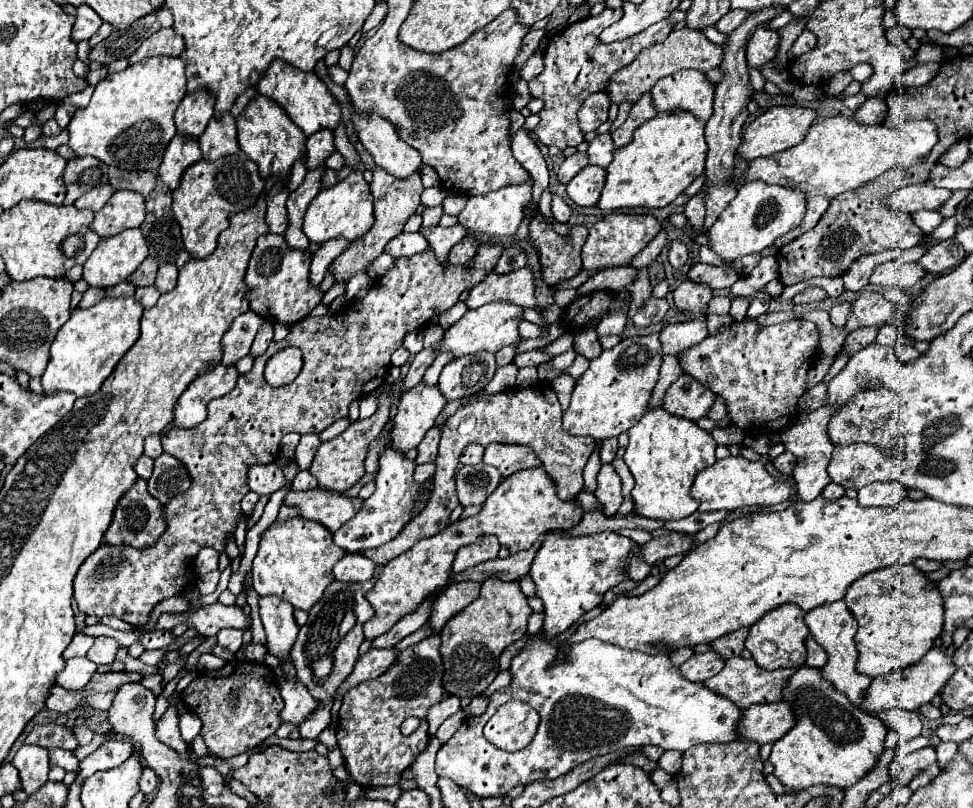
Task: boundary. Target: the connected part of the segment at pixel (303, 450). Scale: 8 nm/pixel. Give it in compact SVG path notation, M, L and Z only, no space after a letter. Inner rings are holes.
M303 434L301 436L299 446L295 450L295 460L297 460L297 464L299 464L301 470L307 470L309 468L309 464L315 458L315 452L317 452L319 444L321 444L319 434Z

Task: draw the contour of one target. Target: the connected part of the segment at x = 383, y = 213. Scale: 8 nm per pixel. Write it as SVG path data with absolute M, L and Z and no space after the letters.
M377 166L373 170L371 190L373 190L373 198L375 198L375 224L363 238L353 240L351 246L329 266L329 272L333 274L335 282L347 284L355 274L367 272L367 268L373 264L373 260L379 258L385 252L387 242L403 232L403 226L405 226L407 218L413 216L417 206L419 206L423 184L421 184L421 176L419 174L413 174L413 176L405 178L405 180L399 180L399 178L387 174L383 168Z

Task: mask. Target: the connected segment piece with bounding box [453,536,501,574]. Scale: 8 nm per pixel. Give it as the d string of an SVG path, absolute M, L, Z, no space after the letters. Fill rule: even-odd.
M493 536L461 548L461 550L457 552L455 562L453 562L453 574L465 572L467 568L473 568L473 566L477 566L477 564L483 564L483 562L487 562L487 560L491 560L491 558L497 558L499 548L501 548L501 546L499 546L499 542L497 542Z

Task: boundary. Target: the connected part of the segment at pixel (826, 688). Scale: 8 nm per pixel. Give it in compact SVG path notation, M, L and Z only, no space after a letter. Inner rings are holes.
M801 666L789 676L781 690L781 700L793 708L795 726L773 744L769 762L787 790L815 784L831 784L845 790L859 782L885 750L887 728L883 728L881 720L855 708L841 692L835 692L835 686L823 680L819 668Z

